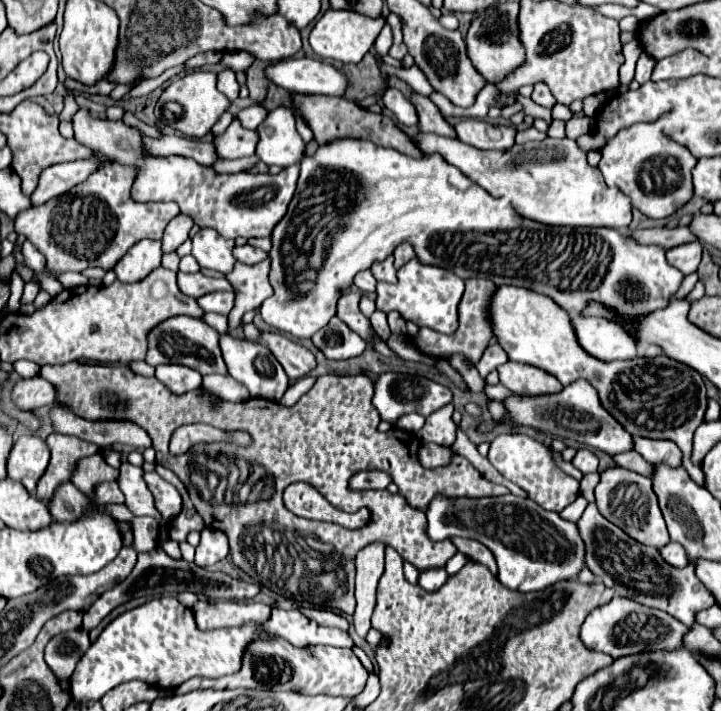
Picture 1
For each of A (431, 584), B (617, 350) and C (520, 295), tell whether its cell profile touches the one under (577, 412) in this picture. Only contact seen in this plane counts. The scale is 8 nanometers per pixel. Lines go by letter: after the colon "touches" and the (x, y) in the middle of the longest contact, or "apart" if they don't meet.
A: apart
B: apart
C: touches (601, 403)

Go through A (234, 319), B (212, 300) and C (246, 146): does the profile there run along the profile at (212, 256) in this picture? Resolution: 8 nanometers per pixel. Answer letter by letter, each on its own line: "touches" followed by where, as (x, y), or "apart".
A: touches (232, 269)
B: apart
C: apart

